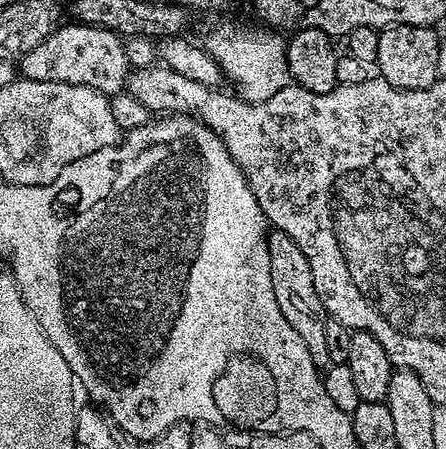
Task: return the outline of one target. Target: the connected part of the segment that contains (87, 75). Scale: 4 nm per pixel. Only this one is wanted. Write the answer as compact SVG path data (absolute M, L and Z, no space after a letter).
M58 25L41 44L31 48L31 52L19 59L19 74L22 78L40 82L58 82L95 88L100 94L112 96L126 89L130 72L129 61L124 55L122 35L107 28L94 26Z

